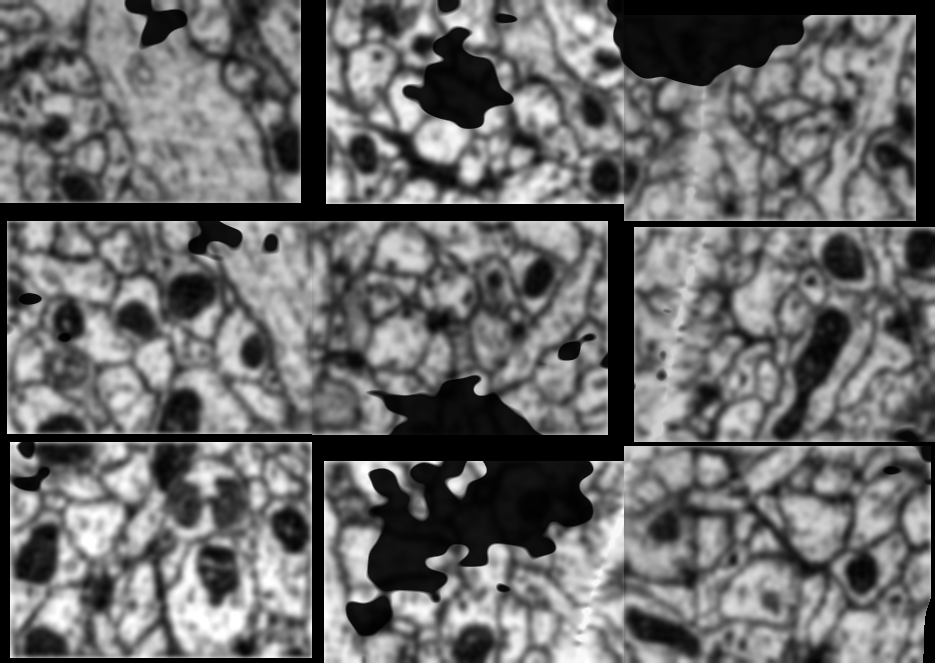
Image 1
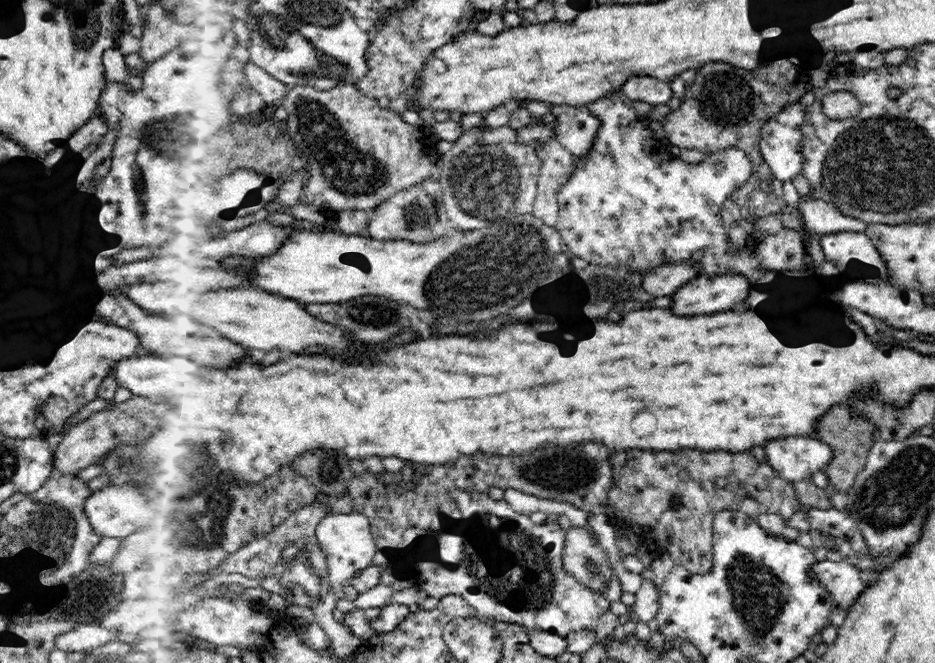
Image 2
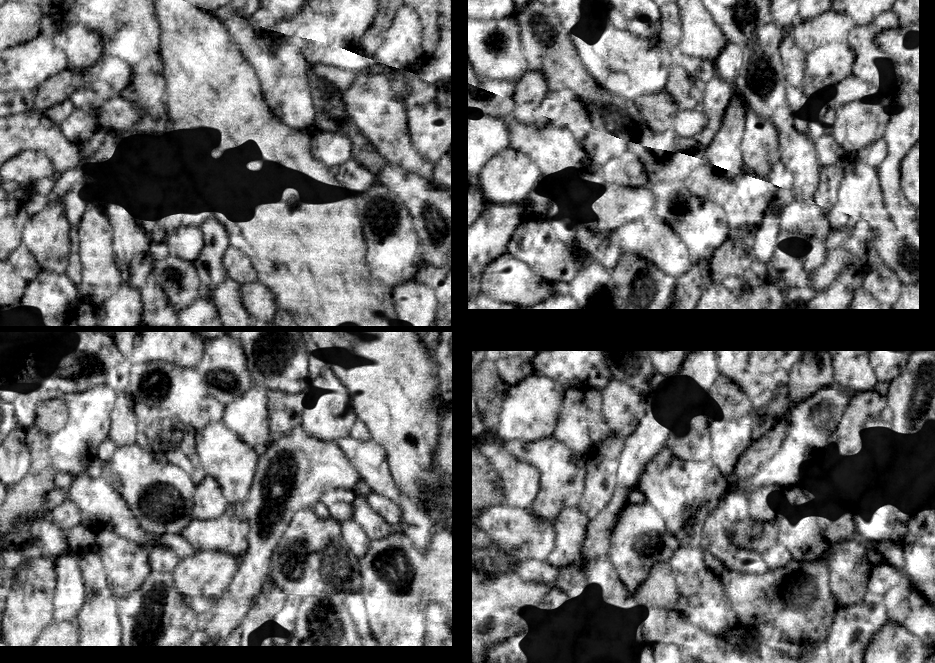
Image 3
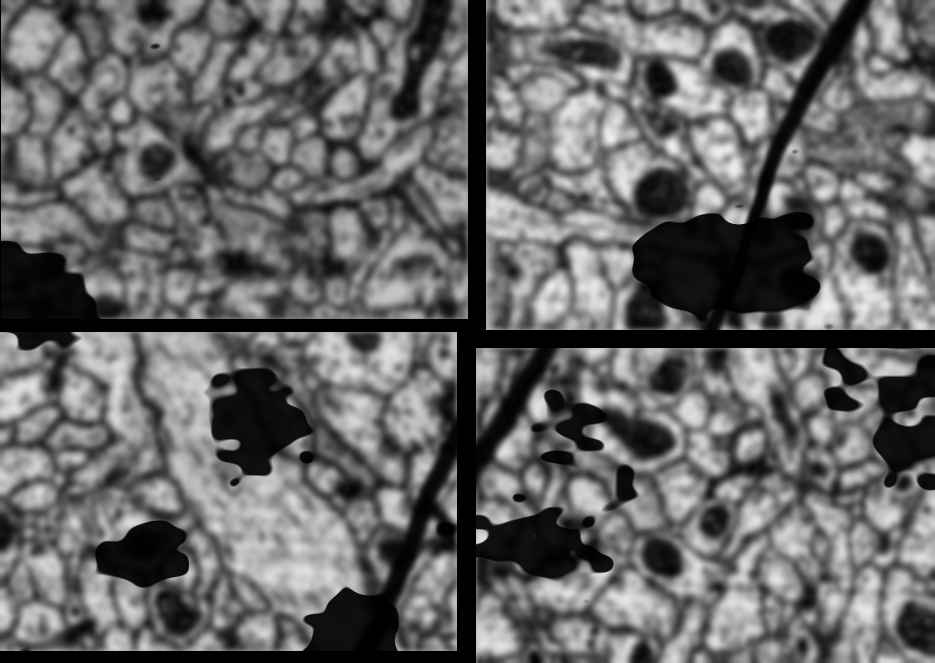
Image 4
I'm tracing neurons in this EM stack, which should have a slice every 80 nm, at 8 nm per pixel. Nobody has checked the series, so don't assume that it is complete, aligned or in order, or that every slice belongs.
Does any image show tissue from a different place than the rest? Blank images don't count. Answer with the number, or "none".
2

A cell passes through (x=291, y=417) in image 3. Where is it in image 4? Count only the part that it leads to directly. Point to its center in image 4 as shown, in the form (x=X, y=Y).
(x=777, y=83)

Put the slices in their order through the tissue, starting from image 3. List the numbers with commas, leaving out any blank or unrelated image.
3, 1, 4

